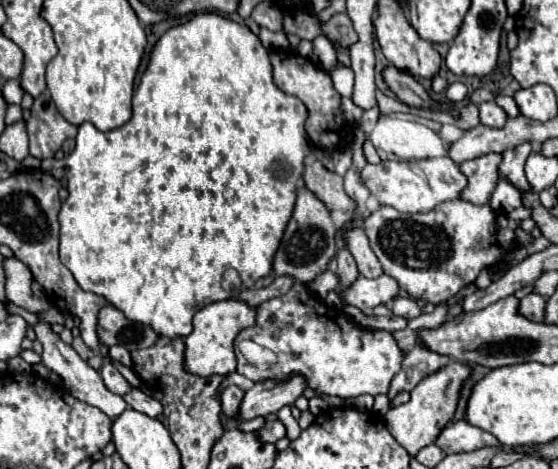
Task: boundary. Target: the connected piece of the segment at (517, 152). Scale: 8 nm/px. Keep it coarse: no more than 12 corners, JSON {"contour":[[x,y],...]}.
{"contour":[[528,142],[502,154],[500,176],[516,190],[532,186],[524,176],[526,158],[532,152]]}

